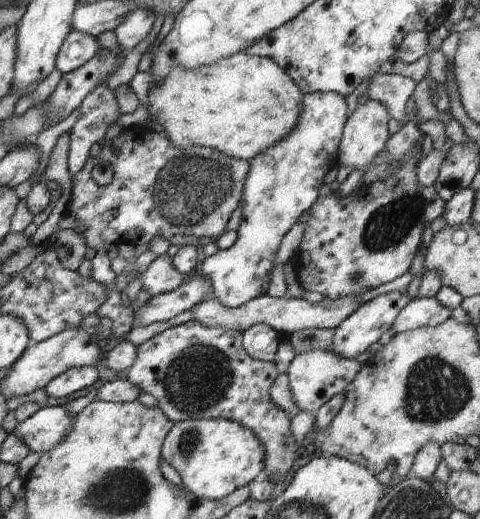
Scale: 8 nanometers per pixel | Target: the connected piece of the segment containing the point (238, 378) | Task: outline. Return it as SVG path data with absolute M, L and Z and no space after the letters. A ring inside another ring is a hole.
M195 320L166 329L137 347L135 365L126 373L126 379L136 385L142 393L156 398L158 408L174 423L183 420L225 418L246 427L265 448L264 472L275 477L272 483L282 484L301 450L290 435L290 417L270 398L270 389L279 375L274 363L249 357L243 349L242 335L239 330L206 328Z

